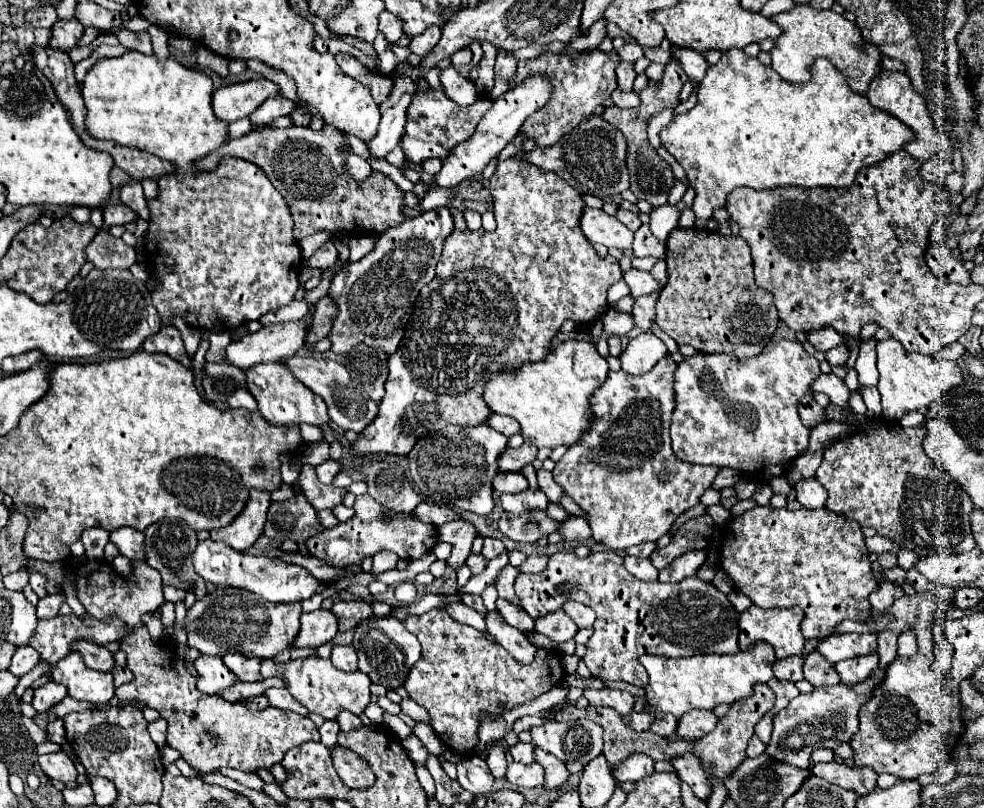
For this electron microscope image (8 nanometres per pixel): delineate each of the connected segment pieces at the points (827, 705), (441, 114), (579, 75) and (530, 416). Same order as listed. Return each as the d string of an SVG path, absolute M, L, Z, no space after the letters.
M873 679L859 683L857 687L845 685L831 685L831 687L817 687L813 693L795 697L785 709L781 709L773 719L773 735L767 743L765 753L783 763L795 763L795 767L809 769L811 767L811 753L819 747L835 749L839 743L849 741L857 733L857 711L863 703L869 701L871 691L875 687Z
M429 89L429 91L417 93L407 109L407 127L405 127L405 135L401 139L405 159L409 163L421 163L429 157L445 159L445 155L449 155L459 143L465 143L471 139L477 123L481 121L481 115L489 109L489 103L491 103L489 99L479 95L473 105L461 107L461 105L453 103L445 95L443 89Z
M593 49L591 53L587 53L583 57L577 57L577 59L565 57L565 55L547 55L547 53L543 53L535 59L521 61L515 79L511 81L511 87L521 83L521 79L525 79L527 75L533 75L533 73L545 73L557 83L557 89L553 91L551 99L537 113L533 113L525 121L521 131L529 139L535 139L539 147L545 147L545 145L557 143L557 139L561 139L561 135L565 135L573 127L577 127L577 123L581 123L581 119L585 119L593 113L601 115L607 107L613 105L611 93L617 89L615 67L619 65L619 61L621 59L619 59L617 51L603 53L601 49Z
M565 341L545 361L527 363L513 373L491 375L485 385L485 401L493 413L509 415L521 423L521 433L527 443L537 449L573 447L581 441L585 429L593 423L593 411L589 399L595 389L607 379L607 359L597 353L591 341Z

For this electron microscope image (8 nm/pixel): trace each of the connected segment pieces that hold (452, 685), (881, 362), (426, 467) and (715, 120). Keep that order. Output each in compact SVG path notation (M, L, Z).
M431 609L423 615L409 615L403 621L403 625L413 635L417 635L417 639L423 647L421 659L411 667L411 671L407 675L405 689L415 703L419 703L421 707L427 709L431 727L437 733L437 737L441 737L441 741L447 747L451 747L451 751L459 751L461 755L465 755L467 751L473 751L477 747L481 715L485 715L485 713L487 715L503 715L527 701L533 701L535 697L547 693L549 689L553 689L557 685L557 681L561 683L561 679L563 679L561 657L555 651L537 649L533 663L523 665L517 659L513 659L499 643L489 641L485 637L485 633L477 631L475 627L453 621L443 609Z
M895 339L877 343L877 369L883 417L899 421L909 411L927 411L943 393L963 383L963 373L955 361L935 359L931 355L909 353Z
M489 425L481 427L445 427L437 433L431 433L423 439L419 439L411 453L409 453L409 471L419 487L419 493L429 499L431 503L445 505L445 507L457 507L463 511L471 511L477 515L489 515L493 509L493 479L499 473L499 455L507 449L509 437L493 431Z
M741 49L723 53L717 65L707 67L707 75L697 91L697 105L677 115L665 131L661 131L663 147L685 169L689 185L697 191L693 211L697 219L711 219L711 209L723 207L725 197L735 187L775 189L783 185L797 187L849 187L863 167L871 167L891 153L913 141L913 131L897 117L873 107L865 95L855 93L845 75L829 61L815 59L807 83L791 83L781 79L771 67L747 57Z

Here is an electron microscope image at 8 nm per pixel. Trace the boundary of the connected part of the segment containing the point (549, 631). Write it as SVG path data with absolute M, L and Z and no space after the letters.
M561 609L553 611L553 613L547 613L547 615L543 615L541 619L535 621L535 631L547 635L555 643L565 643L565 641L573 639L577 629L579 627Z

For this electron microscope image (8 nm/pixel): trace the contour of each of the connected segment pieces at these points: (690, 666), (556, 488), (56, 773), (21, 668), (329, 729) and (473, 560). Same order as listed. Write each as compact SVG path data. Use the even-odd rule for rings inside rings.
M757 641L749 645L747 651L737 655L695 655L695 657L655 657L655 655L641 655L641 665L649 673L649 687L645 689L649 707L659 715L675 715L681 719L691 709L705 709L713 711L721 703L735 703L739 699L747 699L753 695L755 683L767 683L773 677L773 663L775 651L769 643Z
M541 469L541 471L537 473L537 481L539 481L539 487L541 487L541 491L547 495L549 501L559 504L559 501L565 492L557 483L555 483L555 481L553 481L551 471Z
M63 751L49 753L49 755L39 755L39 765L41 765L43 773L51 779L57 779L57 781L63 781L63 783L69 783L69 781L77 779L75 763Z
M19 647L11 659L11 665L9 665L9 671L15 675L15 677L23 677L25 673L29 673L35 665L39 663L39 655L33 647Z
M325 721L321 727L319 727L319 733L321 733L321 743L325 747L333 747L337 743L337 733L339 733L339 725L335 721Z
M471 553L471 555L469 555L469 559L467 559L465 563L469 565L469 569L471 569L471 573L473 573L473 575L479 575L479 573L483 573L483 571L485 571L485 567L487 567L487 563L489 563L489 561L485 561L485 557L483 557L483 555L475 555L475 553Z

